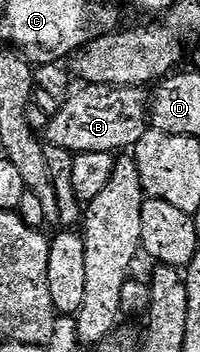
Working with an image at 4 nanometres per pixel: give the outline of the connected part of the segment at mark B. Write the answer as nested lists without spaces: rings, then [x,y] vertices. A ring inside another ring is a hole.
[[[88,84],[80,89],[72,91],[62,101],[58,114],[48,119],[45,140],[50,147],[63,148],[72,154],[89,150],[119,154],[134,149],[136,142],[149,131],[149,96],[142,87]]]

